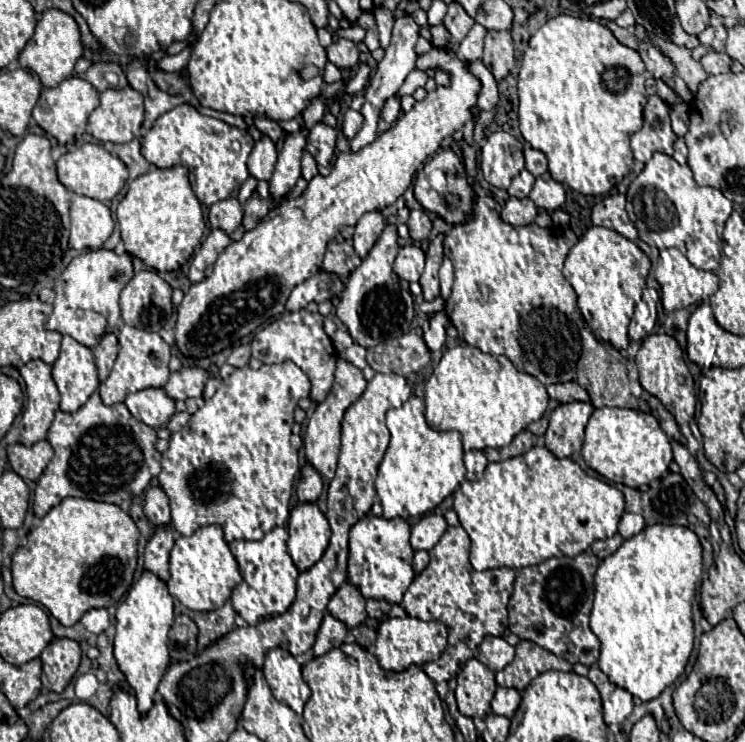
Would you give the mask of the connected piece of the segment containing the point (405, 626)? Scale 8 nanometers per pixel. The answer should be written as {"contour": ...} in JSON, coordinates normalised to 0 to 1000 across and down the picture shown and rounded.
{"contour":[[[541,830],[541,833],[519,833],[506,846],[503,863],[503,884],[517,903],[538,906],[552,895],[570,895],[587,889],[600,871],[600,844],[592,838],[568,838],[562,833]]]}

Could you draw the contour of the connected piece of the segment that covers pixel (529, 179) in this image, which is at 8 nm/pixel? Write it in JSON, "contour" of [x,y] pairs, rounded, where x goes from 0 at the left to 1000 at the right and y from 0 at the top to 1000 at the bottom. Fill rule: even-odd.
{"contour":[[[702,229],[697,237],[689,240],[681,259],[683,259],[683,264],[691,264],[691,267],[707,267],[715,253],[715,245],[718,245],[718,237],[710,229]]]}

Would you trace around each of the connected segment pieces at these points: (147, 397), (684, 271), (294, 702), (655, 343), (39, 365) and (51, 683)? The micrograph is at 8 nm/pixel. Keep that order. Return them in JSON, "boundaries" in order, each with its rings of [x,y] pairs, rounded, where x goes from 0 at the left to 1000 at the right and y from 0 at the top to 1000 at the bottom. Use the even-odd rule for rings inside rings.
{"boundaries":[[[[195,523],[168,536],[173,555],[203,577],[213,577],[235,558],[235,539],[219,523]]],[[[909,334],[887,337],[879,377],[887,385],[887,407],[893,418],[914,418],[952,402],[965,375],[960,367],[933,361]]],[[[366,873],[356,884],[353,911],[366,933],[366,938],[407,962],[407,951],[417,938],[415,925],[404,914],[404,895],[380,873]]],[[[871,450],[868,456],[863,456],[863,464],[852,480],[852,491],[858,499],[858,512],[860,520],[882,534],[890,547],[906,561],[909,571],[922,571],[930,563],[933,555],[933,518],[930,518],[930,507],[917,485],[917,472],[909,464],[909,458],[898,450]]],[[[42,485],[26,496],[34,523],[36,523],[36,547],[31,553],[31,582],[28,596],[42,601],[52,593],[60,593],[63,580],[71,569],[71,561],[79,550],[77,520],[68,507],[68,493],[58,485]]],[[[74,860],[58,876],[55,892],[58,892],[58,908],[55,908],[58,925],[82,935],[106,900],[109,873],[95,860]]]]}

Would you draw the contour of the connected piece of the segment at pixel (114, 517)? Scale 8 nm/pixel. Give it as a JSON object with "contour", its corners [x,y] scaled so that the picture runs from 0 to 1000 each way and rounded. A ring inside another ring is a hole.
{"contour":[[[87,671],[68,685],[55,706],[36,720],[36,733],[17,747],[17,790],[26,803],[58,814],[85,844],[98,844],[122,819],[146,819],[157,814],[173,795],[184,765],[184,728],[187,714],[176,695],[146,677],[128,677],[119,671]]]}

